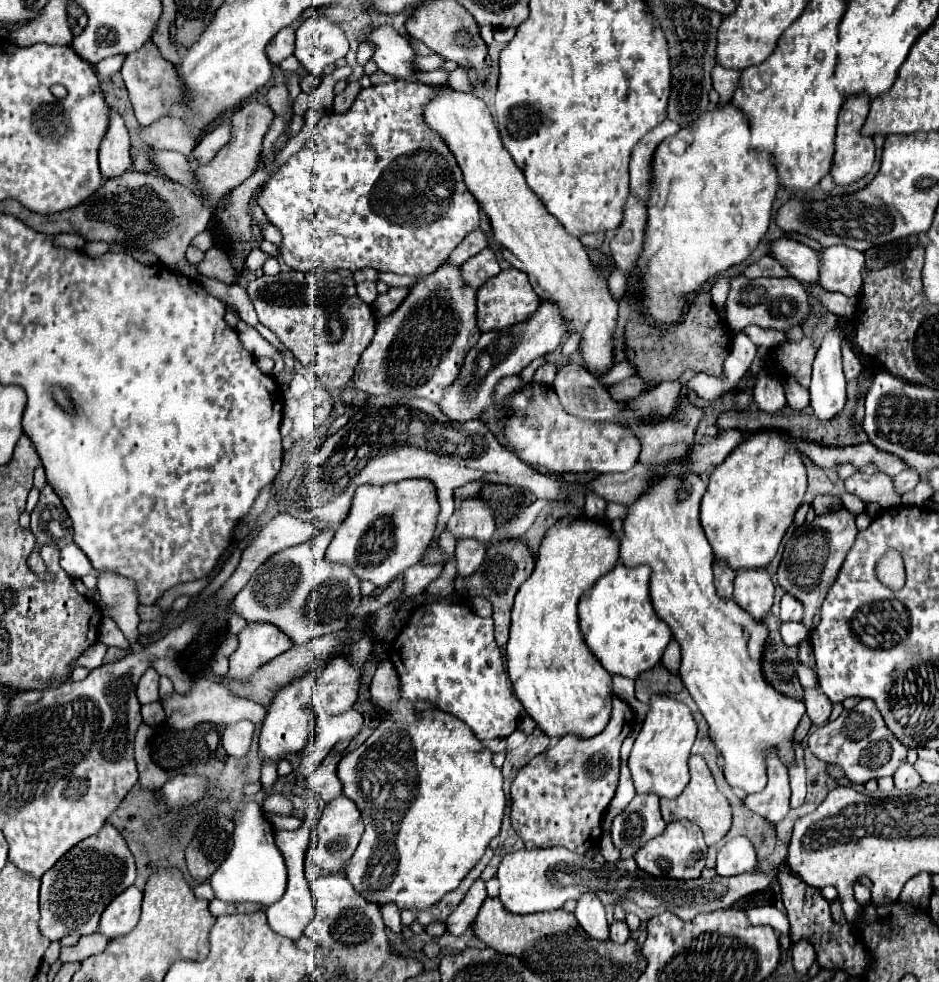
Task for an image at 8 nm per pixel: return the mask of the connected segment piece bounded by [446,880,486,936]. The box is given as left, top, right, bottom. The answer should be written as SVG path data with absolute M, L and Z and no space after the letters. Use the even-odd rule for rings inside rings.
M476 880L468 890L466 898L458 904L458 908L446 920L446 932L452 936L462 936L464 930L474 922L482 902L486 900L486 886L482 880Z

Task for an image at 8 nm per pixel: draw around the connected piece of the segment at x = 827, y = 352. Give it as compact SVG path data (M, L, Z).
M832 330L824 336L812 368L810 406L818 420L836 418L846 404L846 378L842 372L840 354L842 332Z

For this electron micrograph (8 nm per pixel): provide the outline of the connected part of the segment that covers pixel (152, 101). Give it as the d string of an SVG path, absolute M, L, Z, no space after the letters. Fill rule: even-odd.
M148 40L140 50L134 50L126 56L122 64L122 78L124 78L126 90L130 94L130 102L140 126L148 126L162 116L178 116L178 118L182 116L182 110L186 108L182 104L184 86L178 80L176 66L168 62L166 58L162 58L160 50L154 46L152 40Z

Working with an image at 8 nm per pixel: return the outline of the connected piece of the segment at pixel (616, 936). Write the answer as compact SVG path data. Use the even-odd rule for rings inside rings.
M612 922L610 924L610 940L616 944L626 944L630 938L630 930L626 922Z

